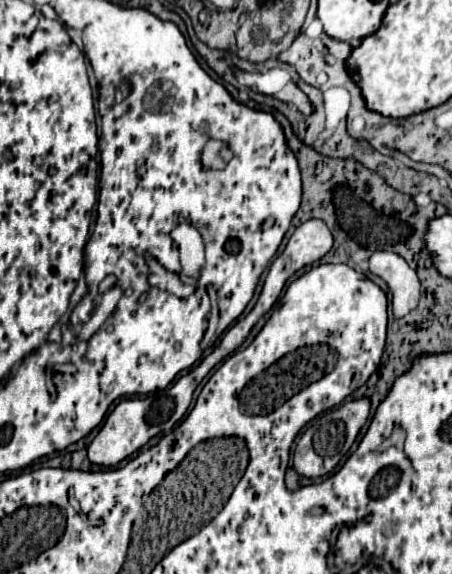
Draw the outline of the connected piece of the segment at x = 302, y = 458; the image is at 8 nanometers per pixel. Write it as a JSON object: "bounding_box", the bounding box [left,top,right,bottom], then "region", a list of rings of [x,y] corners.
{"bounding_box":[293,397,371,479],"region":[[[369,397],[353,399],[353,401],[343,403],[337,409],[327,411],[317,423],[313,423],[309,429],[305,429],[305,433],[297,441],[297,447],[293,453],[295,471],[303,477],[309,477],[309,479],[317,479],[317,477],[331,473],[341,463],[341,459],[349,453],[349,449],[355,443],[361,427],[367,423],[369,409],[371,409]]]}

